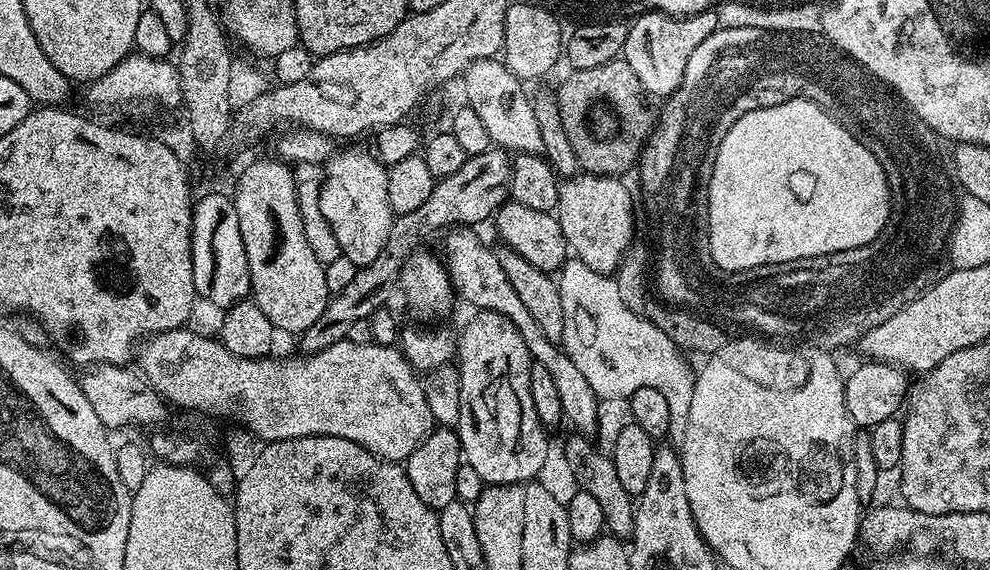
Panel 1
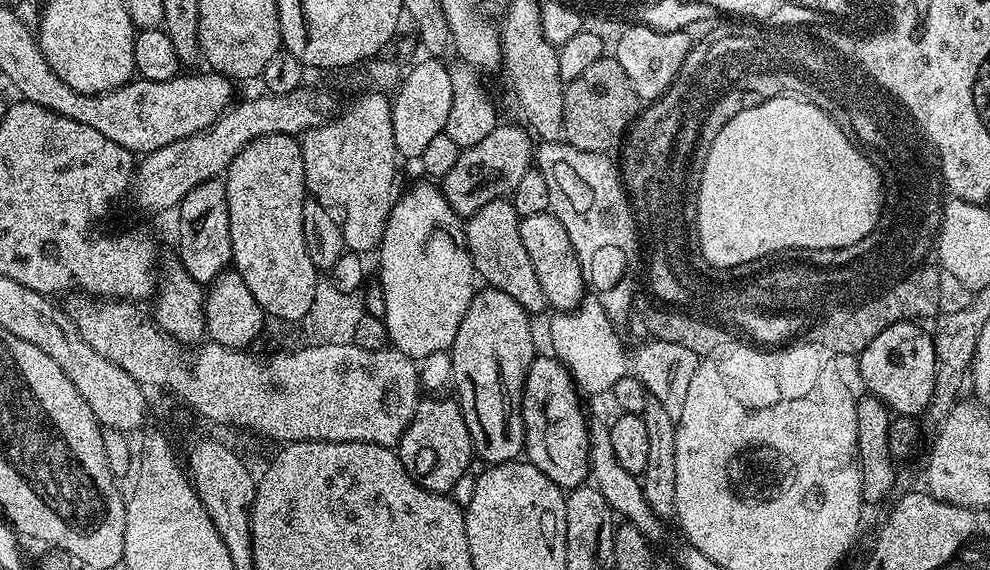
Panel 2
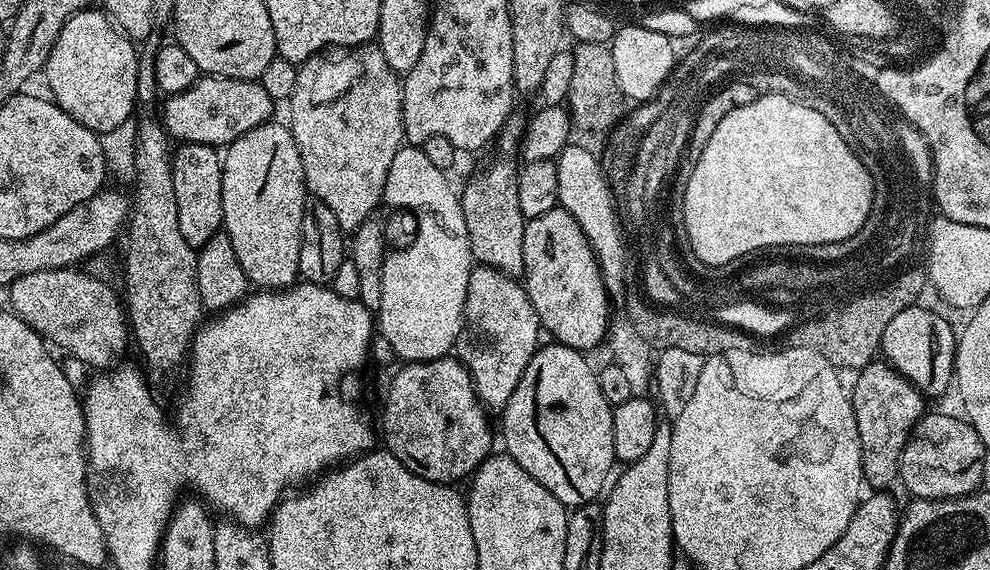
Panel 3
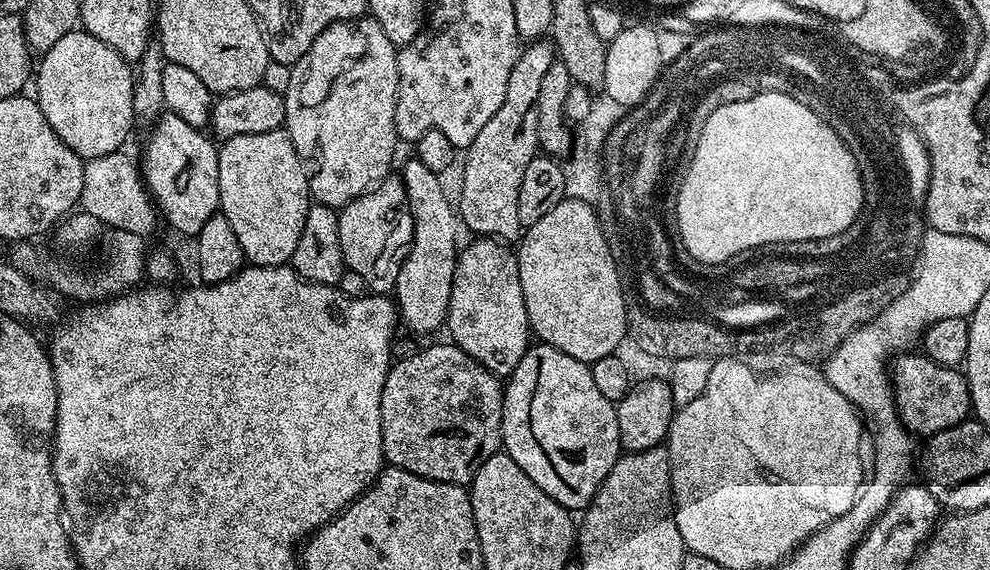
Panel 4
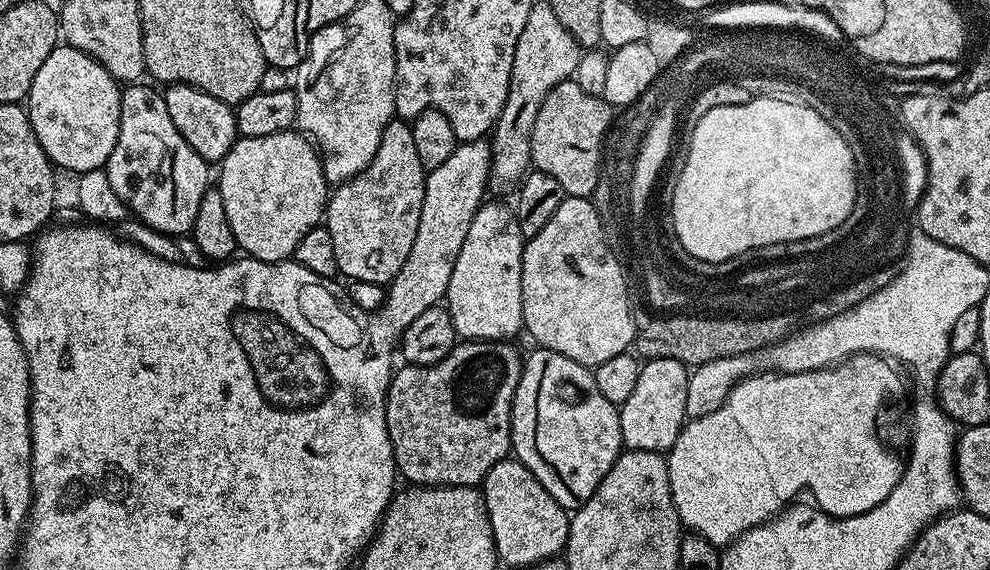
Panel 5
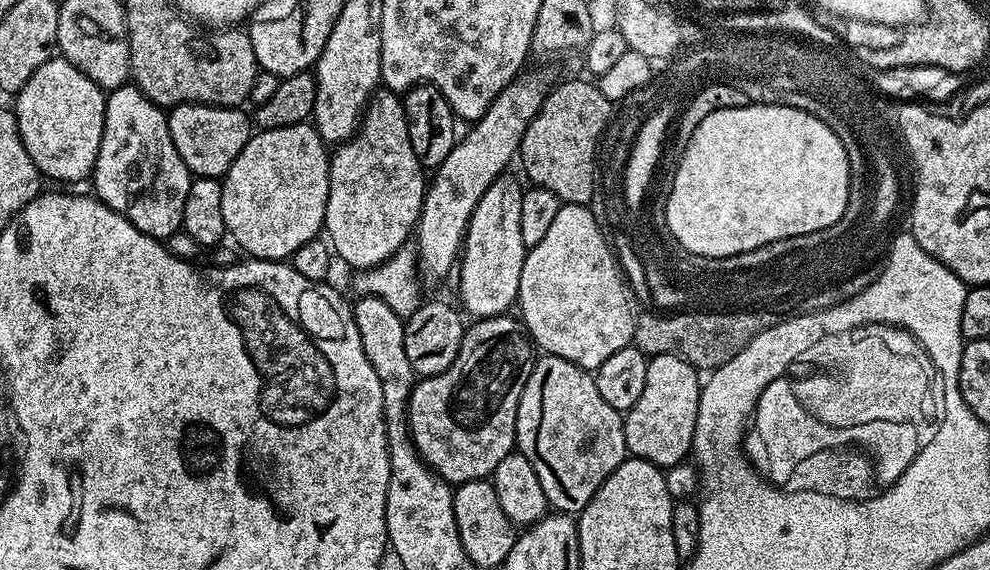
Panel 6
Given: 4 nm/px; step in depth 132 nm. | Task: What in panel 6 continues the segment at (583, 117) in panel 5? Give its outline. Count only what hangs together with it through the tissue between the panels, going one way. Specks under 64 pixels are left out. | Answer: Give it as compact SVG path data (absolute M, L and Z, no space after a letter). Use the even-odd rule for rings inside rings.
M568 80L565 84L560 84L556 89L555 88L556 85L545 95L542 106L538 110L538 114L528 123L528 129L524 131L524 137L520 143L518 160L519 163L524 163L524 172L532 179L531 183L535 185L535 187L550 190L561 202L566 204L591 205L593 203L592 195L595 194L596 196L598 192L598 141L601 139L601 136L604 135L604 130L607 128L609 121L614 115L614 104L613 101L607 100L607 98L602 95L599 87L597 87L595 83L587 84L584 80Z

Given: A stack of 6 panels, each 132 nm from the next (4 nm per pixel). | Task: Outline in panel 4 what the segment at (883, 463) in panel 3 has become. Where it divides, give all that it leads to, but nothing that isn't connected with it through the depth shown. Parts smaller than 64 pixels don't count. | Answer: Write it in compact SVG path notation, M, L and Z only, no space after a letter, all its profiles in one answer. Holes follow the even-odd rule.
M923 354L899 356L895 357L896 365L894 360L890 368L891 385L895 391L896 408L900 414L900 420L913 437L927 438L969 419L972 412L972 395L968 389L968 377L959 367L947 368Z

